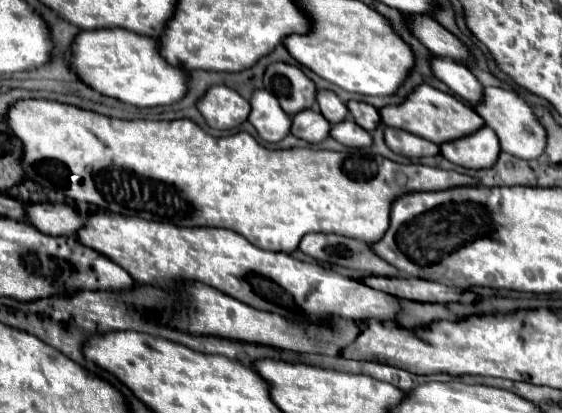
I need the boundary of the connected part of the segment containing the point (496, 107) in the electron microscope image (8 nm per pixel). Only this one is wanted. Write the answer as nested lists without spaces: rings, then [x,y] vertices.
[[[485,87],[481,103],[477,103],[473,109],[485,121],[485,125],[497,133],[501,151],[517,155],[519,159],[537,159],[537,155],[541,155],[545,147],[545,131],[535,119],[533,107],[529,107],[521,97],[517,97],[517,93],[501,87]]]

